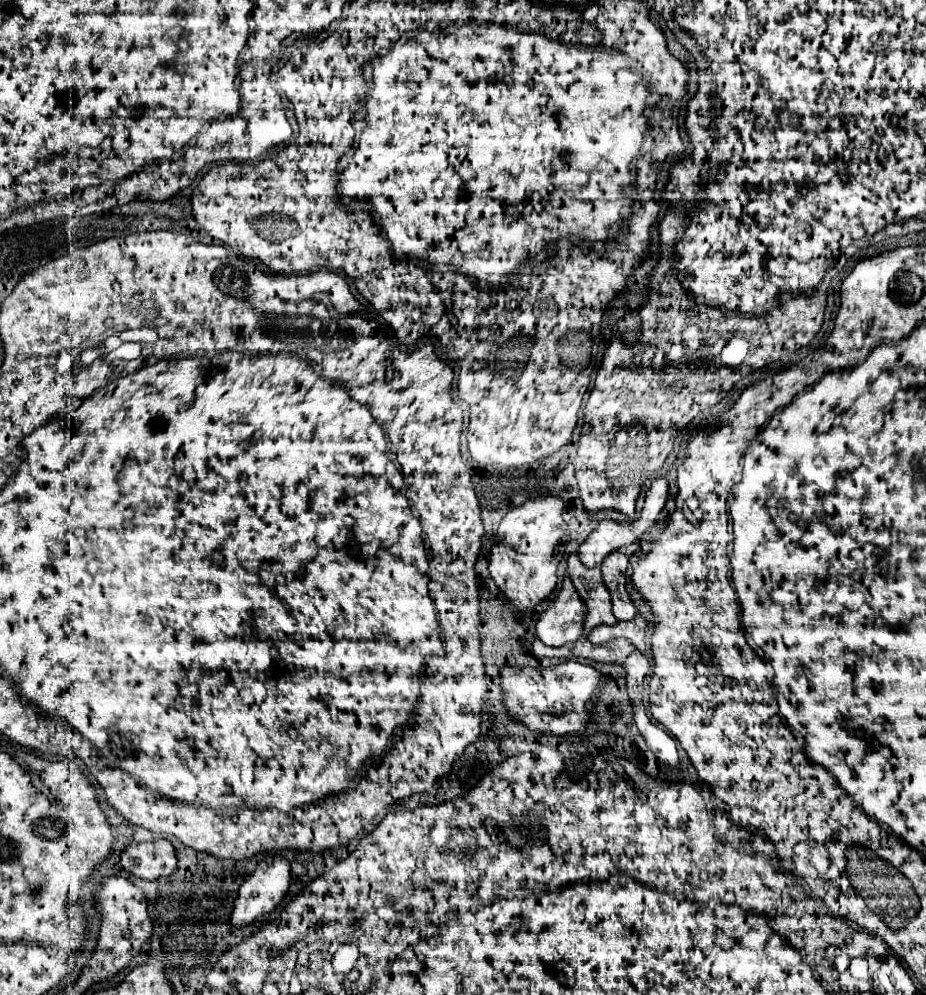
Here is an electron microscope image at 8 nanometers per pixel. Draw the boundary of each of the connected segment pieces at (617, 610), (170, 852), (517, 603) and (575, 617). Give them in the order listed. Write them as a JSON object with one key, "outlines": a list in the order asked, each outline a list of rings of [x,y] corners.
{"outlines":[[[[625,582],[617,584],[612,590],[612,611],[618,621],[632,620],[638,612],[634,606],[632,594],[627,590]]],[[[169,840],[131,844],[121,854],[121,868],[143,880],[167,878],[175,872],[177,858]]],[[[531,496],[521,506],[509,510],[497,528],[489,556],[489,572],[517,612],[533,610],[557,586],[555,568],[563,556],[557,546],[561,544],[567,526],[563,520],[563,508],[565,506],[559,496]]],[[[569,576],[563,578],[561,590],[553,604],[537,620],[537,636],[547,646],[563,646],[583,636],[583,618],[587,608]]]]}

